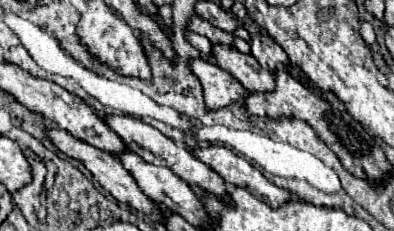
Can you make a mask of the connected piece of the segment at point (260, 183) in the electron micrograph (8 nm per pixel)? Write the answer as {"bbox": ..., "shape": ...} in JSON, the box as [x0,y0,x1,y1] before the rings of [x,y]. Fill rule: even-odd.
{"bbox":[192,143,290,207],"shape":[[[212,143],[208,147],[192,149],[192,155],[196,155],[202,163],[212,167],[228,185],[244,187],[270,207],[278,207],[280,203],[290,199],[286,189],[280,189],[274,183],[270,183],[256,167],[252,167],[244,157],[236,155],[230,147]]]}

